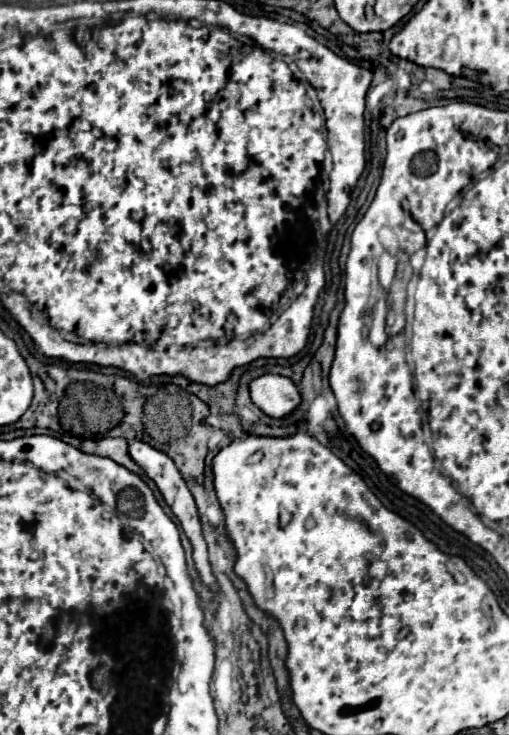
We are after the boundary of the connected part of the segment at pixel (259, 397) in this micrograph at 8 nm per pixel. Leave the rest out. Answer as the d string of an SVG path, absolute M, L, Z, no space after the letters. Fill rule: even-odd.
M264 374L250 382L252 402L270 418L290 416L302 402L298 386L286 376Z

